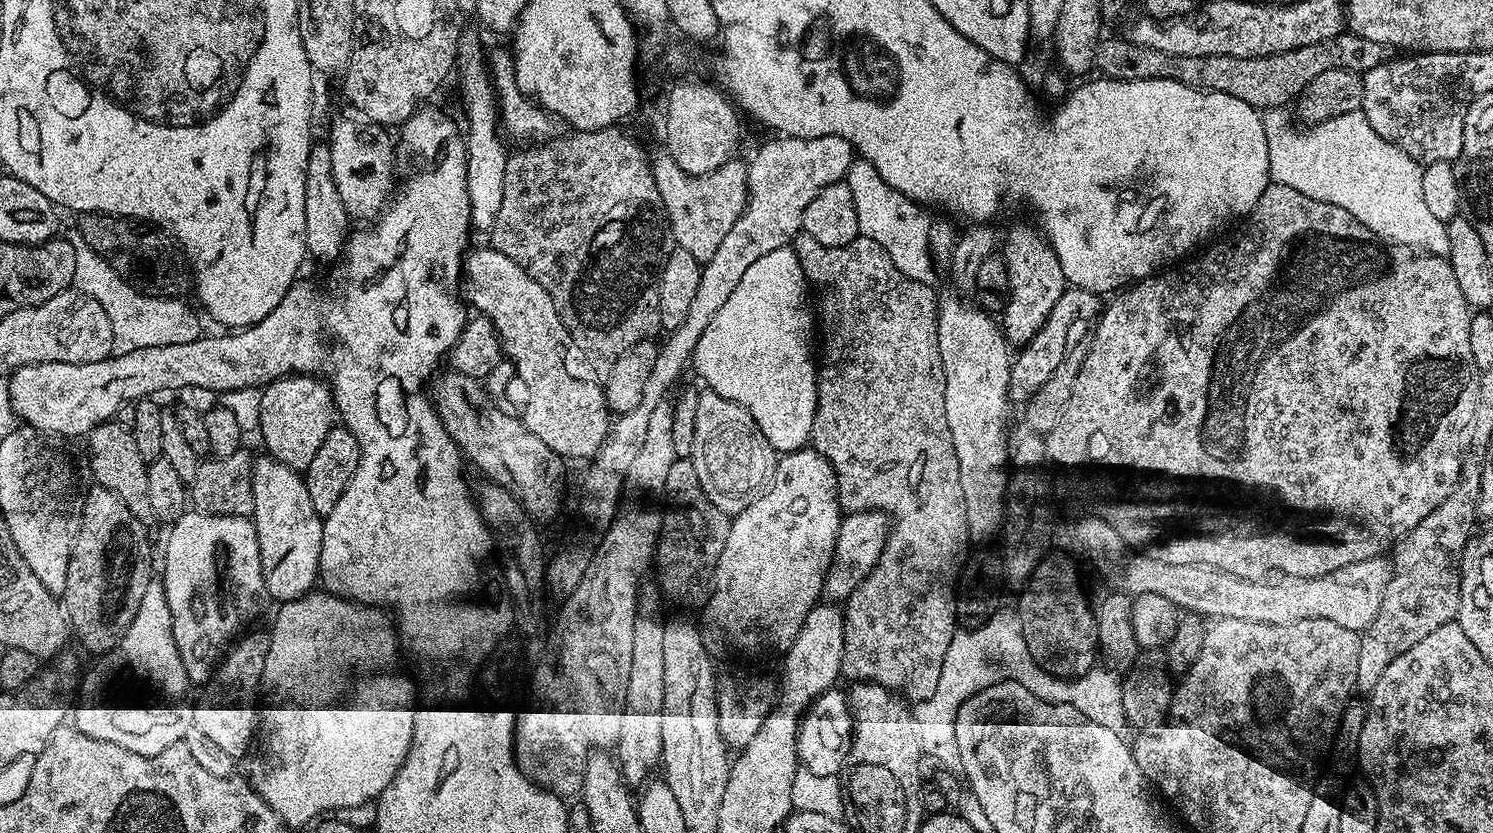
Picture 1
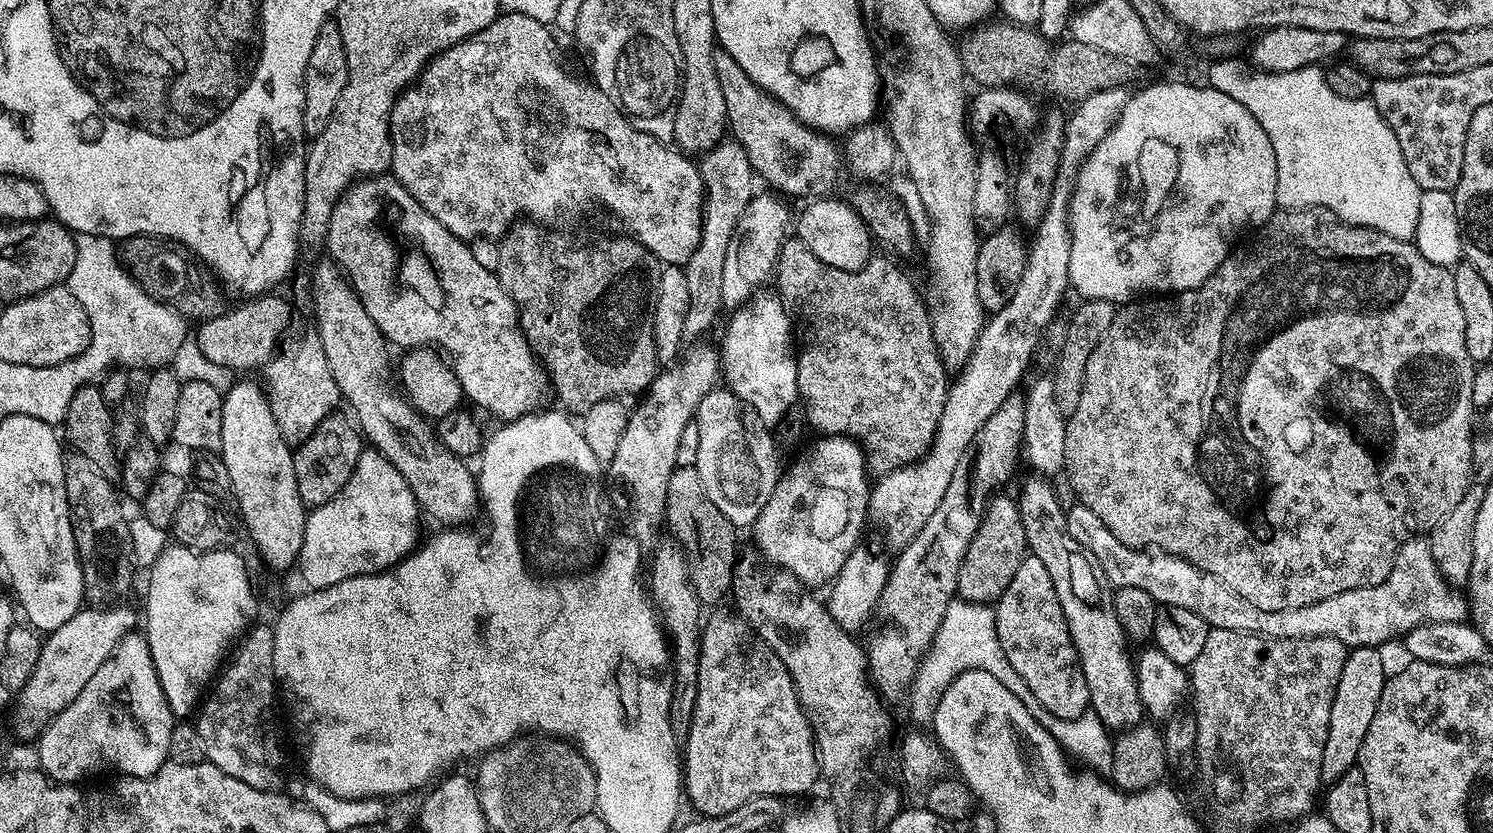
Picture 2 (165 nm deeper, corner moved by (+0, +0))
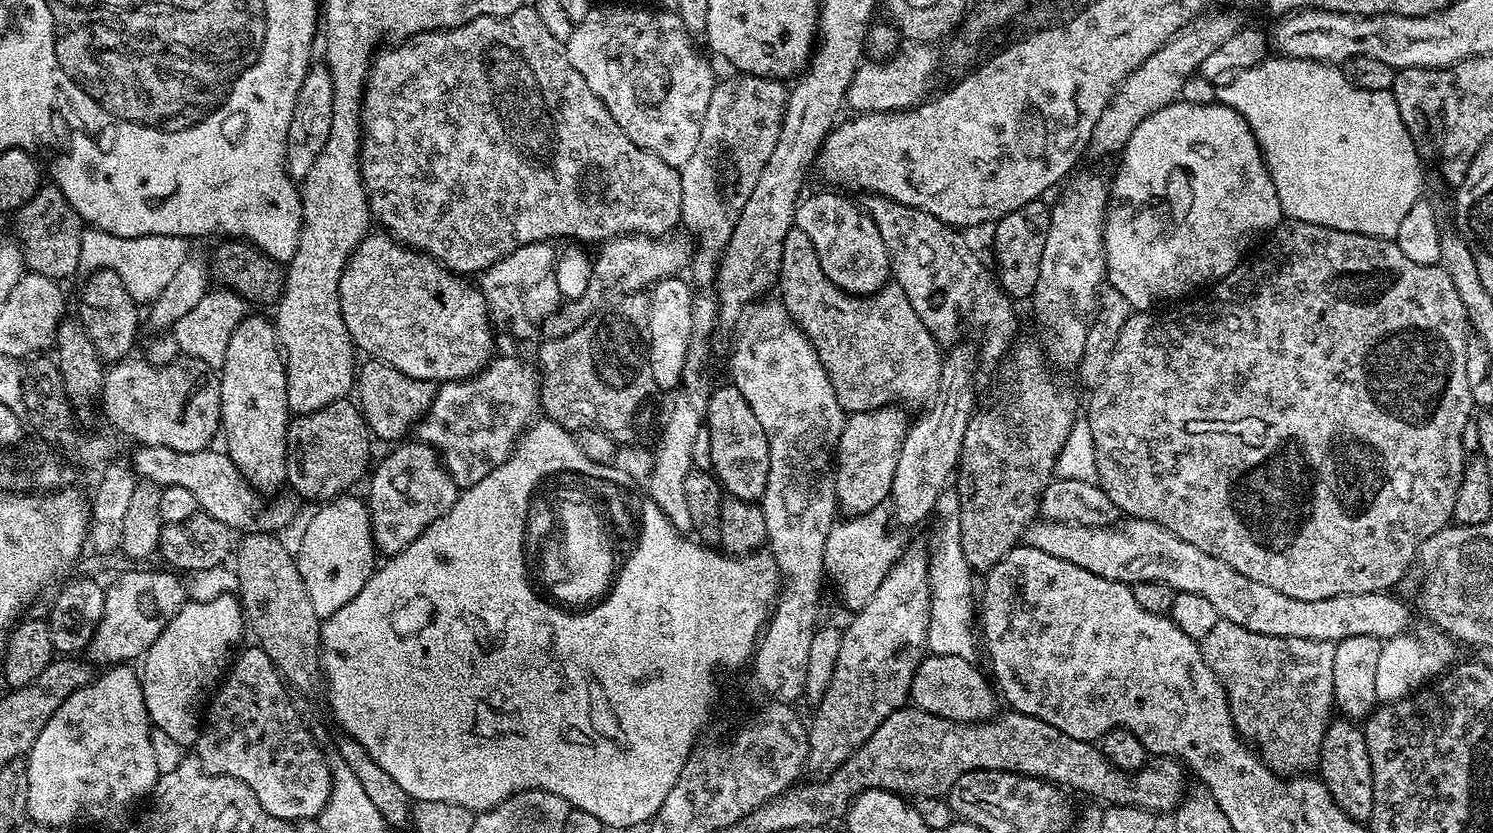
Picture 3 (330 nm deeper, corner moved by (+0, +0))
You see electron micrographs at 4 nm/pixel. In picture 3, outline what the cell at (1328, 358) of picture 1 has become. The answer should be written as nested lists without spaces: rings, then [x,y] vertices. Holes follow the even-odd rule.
[[[1285,219],[1272,229],[1264,242],[1260,253],[1252,261],[1249,259],[1247,262],[1242,262],[1230,275],[1215,285],[1216,297],[1213,300],[1196,300],[1193,304],[1181,303],[1179,306],[1169,307],[1172,308],[1169,312],[1136,310],[1128,317],[1126,326],[1122,326],[1122,334],[1118,334],[1114,354],[1110,358],[1110,366],[1106,366],[1106,374],[1100,385],[1091,389],[1092,405],[1086,413],[1090,432],[1094,434],[1096,480],[1099,491],[1103,495],[1105,492],[1109,502],[1114,507],[1121,508],[1125,512],[1123,514],[1125,517],[1133,520],[1149,520],[1170,530],[1178,538],[1182,538],[1182,542],[1190,542],[1190,546],[1198,546],[1198,550],[1206,550],[1206,554],[1238,570],[1238,574],[1254,582],[1262,582],[1262,586],[1270,586],[1270,590],[1284,592],[1286,598],[1302,598],[1302,602],[1318,602],[1318,598],[1334,598],[1342,594],[1359,592],[1386,592],[1395,589],[1394,586],[1403,578],[1404,571],[1411,564],[1413,567],[1420,550],[1420,543],[1430,538],[1430,534],[1449,527],[1454,502],[1458,498],[1458,486],[1462,482],[1465,463],[1463,430],[1474,416],[1470,382],[1466,382],[1466,350],[1470,343],[1470,325],[1466,306],[1462,306],[1462,298],[1458,298],[1458,290],[1454,290],[1454,282],[1450,282],[1447,269],[1440,264],[1413,262],[1412,259],[1406,258],[1406,254],[1402,254],[1402,250],[1392,238],[1367,236],[1357,232],[1334,230],[1310,222]]]

